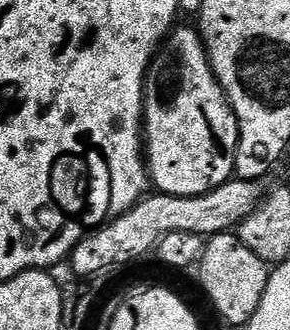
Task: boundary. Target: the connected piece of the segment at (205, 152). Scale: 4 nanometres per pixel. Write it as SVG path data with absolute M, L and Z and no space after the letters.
M176 27L172 29L167 40L159 46L159 52L155 54L155 58L151 61L151 66L147 69L147 84L143 94L143 136L145 138L145 160L149 181L154 188L156 185L156 190L159 193L167 193L171 197L196 197L221 187L225 182L235 177L235 156L239 146L239 120L233 111L233 107L227 101L227 92L219 86L211 61L207 58L207 46L204 45L198 28L182 29L182 27Z

